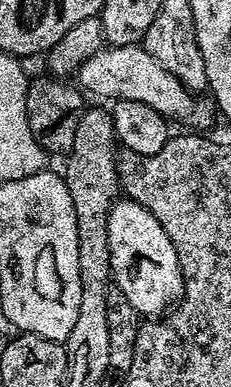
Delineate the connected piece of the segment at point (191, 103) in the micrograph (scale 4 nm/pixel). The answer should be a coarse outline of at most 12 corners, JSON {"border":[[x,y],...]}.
{"border":[[140,44],[82,62],[85,93],[146,102],[208,130],[211,99],[188,91]]}

